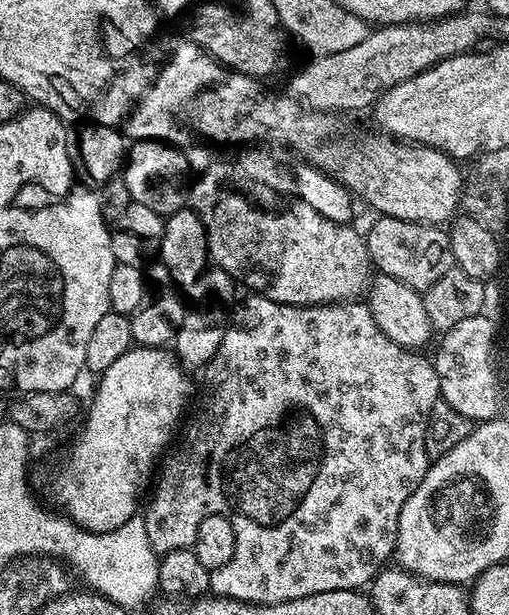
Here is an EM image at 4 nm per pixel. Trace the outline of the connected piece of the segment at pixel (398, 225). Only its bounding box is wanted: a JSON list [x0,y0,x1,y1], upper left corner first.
[365,215,454,291]

